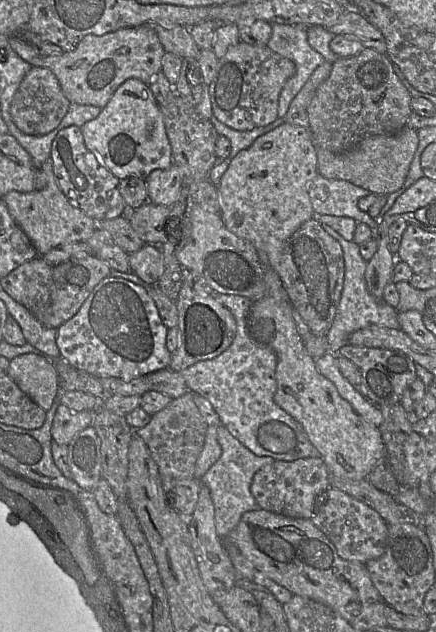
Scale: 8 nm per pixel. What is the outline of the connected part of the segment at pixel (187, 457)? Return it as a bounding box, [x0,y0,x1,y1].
[134,392,208,480]

